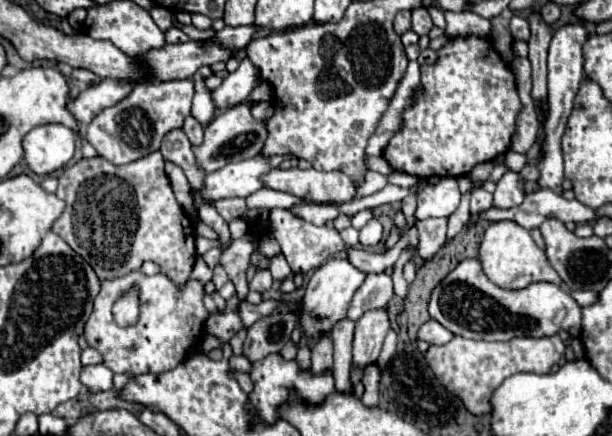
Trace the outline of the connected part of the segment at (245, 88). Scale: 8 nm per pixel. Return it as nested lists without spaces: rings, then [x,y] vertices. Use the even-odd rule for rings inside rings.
[[[244,58],[238,70],[228,74],[224,82],[212,92],[214,106],[218,110],[224,110],[224,108],[242,104],[248,98],[248,94],[256,88],[258,76],[260,76],[260,70],[248,58]]]

